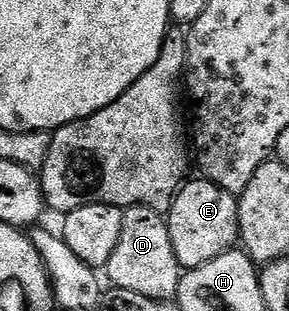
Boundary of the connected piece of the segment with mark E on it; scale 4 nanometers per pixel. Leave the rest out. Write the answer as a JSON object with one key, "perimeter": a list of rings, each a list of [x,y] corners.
{"perimeter":[[[190,180],[183,185],[168,211],[172,248],[176,248],[176,260],[183,271],[195,270],[208,264],[208,260],[216,260],[216,256],[235,249],[240,238],[238,198],[216,184],[197,181]]]}

